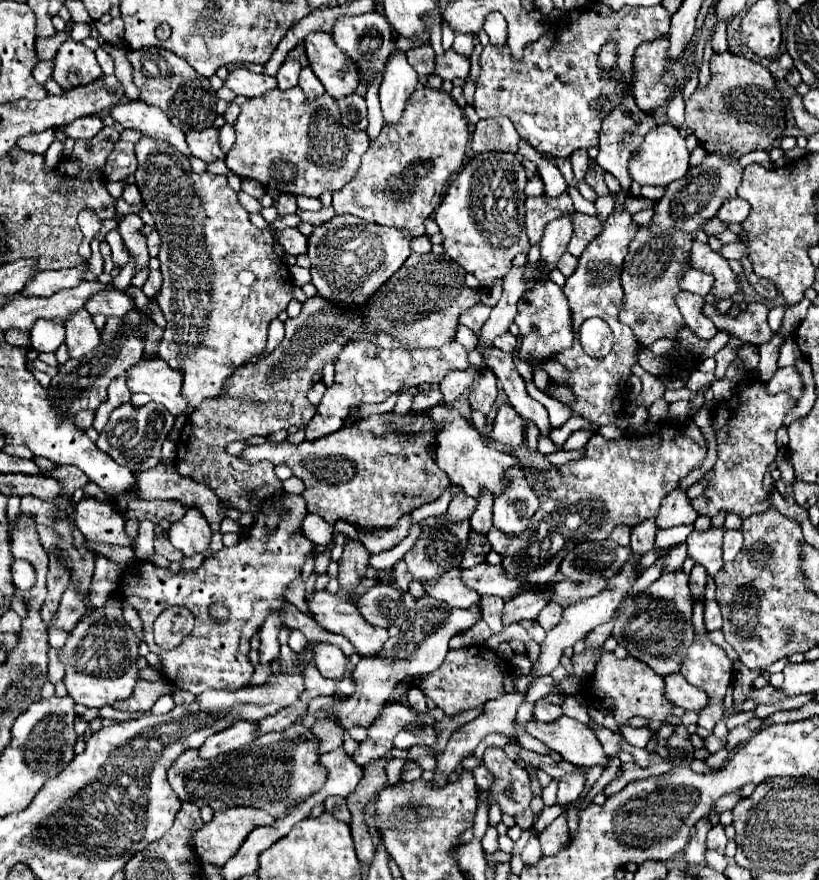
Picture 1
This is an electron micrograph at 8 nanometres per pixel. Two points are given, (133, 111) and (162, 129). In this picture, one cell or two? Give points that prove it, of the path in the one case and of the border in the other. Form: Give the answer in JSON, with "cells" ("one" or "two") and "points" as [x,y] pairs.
{"cells":"one","points":[[150,115]]}

